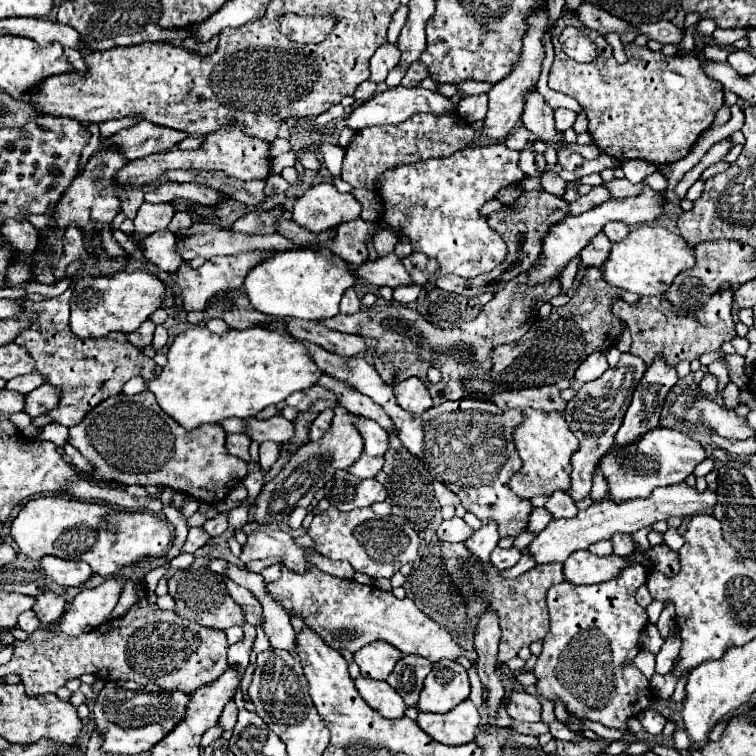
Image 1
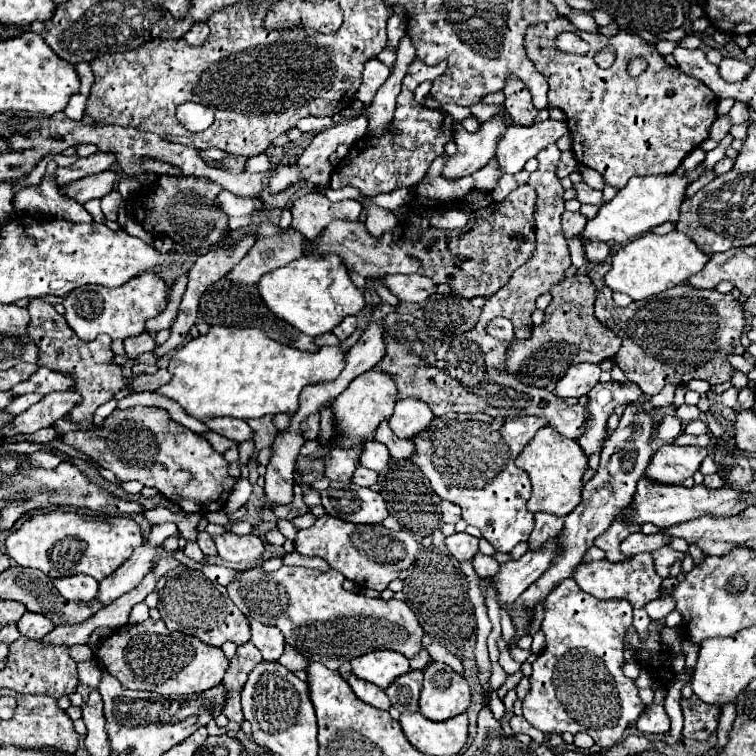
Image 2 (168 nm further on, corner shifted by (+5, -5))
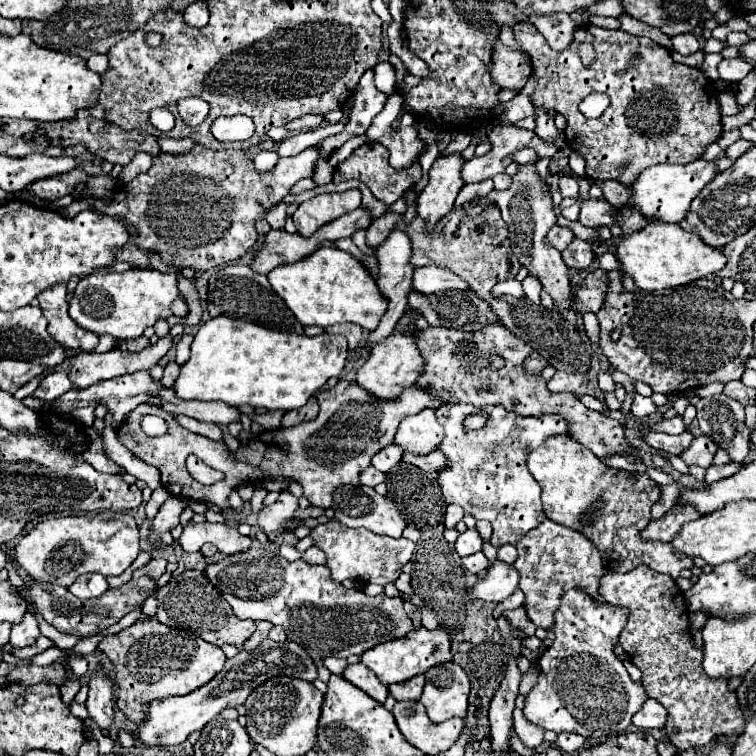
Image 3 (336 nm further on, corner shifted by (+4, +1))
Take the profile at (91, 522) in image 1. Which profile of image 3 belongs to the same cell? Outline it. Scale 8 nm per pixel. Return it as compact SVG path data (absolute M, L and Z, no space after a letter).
M82 514L82 516L66 516L66 518L50 518L50 520L44 520L44 522L40 522L40 524L36 524L18 544L16 544L16 548L14 548L14 552L16 552L16 560L18 560L18 564L36 580L36 582L44 582L44 584L58 584L58 586L64 586L64 588L68 588L78 576L82 576L82 574L88 574L88 572L100 572L102 576L120 576L134 560L136 560L136 556L140 554L140 544L138 544L138 540L140 540L140 532L138 532L138 526L136 526L136 520L132 518L132 516L128 516L128 514L110 514L110 516L102 516L102 514Z

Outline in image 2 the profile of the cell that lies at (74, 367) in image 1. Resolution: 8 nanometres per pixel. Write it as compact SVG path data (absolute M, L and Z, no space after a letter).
M33 298L27 306L29 310L29 316L31 316L31 322L27 326L27 332L29 332L29 338L37 344L39 348L39 358L37 358L37 364L39 366L45 366L45 368L51 368L55 372L63 372L63 374L69 374L73 378L73 390L81 394L81 402L65 416L67 422L73 422L73 424L83 424L83 422L93 422L93 414L95 410L109 402L119 390L125 390L125 388L131 388L131 390L147 390L147 392L155 392L159 386L167 384L171 380L169 372L167 370L159 370L155 374L133 374L131 378L125 378L123 376L123 366L115 364L113 362L113 350L111 350L111 338L101 334L97 336L95 340L91 342L83 342L83 340L77 340L75 332L67 326L65 318L61 314L55 312L55 308L39 298Z

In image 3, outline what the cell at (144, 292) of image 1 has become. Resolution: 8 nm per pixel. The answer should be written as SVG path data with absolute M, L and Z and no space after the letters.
M130 268L122 274L96 272L80 280L70 300L70 318L84 330L94 334L110 334L116 340L130 340L142 336L158 318L188 316L188 306L178 292L176 274L162 274L152 268Z

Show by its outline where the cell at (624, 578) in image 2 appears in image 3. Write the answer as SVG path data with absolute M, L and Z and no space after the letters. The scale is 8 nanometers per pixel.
M638 566L626 574L620 572L608 572L602 576L600 582L600 596L608 604L626 606L630 610L628 622L620 634L620 646L630 656L632 664L636 664L642 672L642 684L648 694L648 698L658 700L666 710L668 718L664 724L668 740L676 746L678 752L684 752L694 746L706 746L718 736L730 736L736 738L744 732L744 714L738 706L736 692L728 690L726 678L710 678L702 668L702 646L694 644L692 632L690 632L690 620L688 620L688 608L682 598L680 588L670 576L664 576L648 566Z

